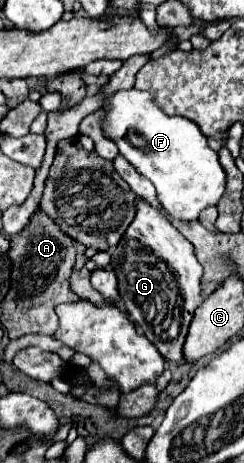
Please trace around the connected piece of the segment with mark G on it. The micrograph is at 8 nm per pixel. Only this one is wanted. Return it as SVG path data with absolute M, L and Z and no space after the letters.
M138 199L136 219L112 251L112 267L118 277L120 299L138 325L166 361L184 361L182 347L196 307L204 301L200 293L202 265L196 261L192 243L172 227L160 209Z

